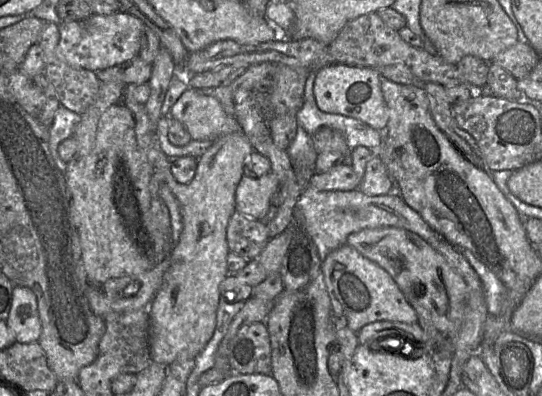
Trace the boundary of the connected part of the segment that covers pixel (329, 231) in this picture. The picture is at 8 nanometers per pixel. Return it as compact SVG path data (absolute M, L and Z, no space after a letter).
M309 185L298 198L295 207L305 218L307 232L318 249L321 261L332 251L346 244L351 233L366 228L402 228L417 234L425 241L436 235L431 226L404 201L398 192L368 196L359 188L351 191L319 191Z

